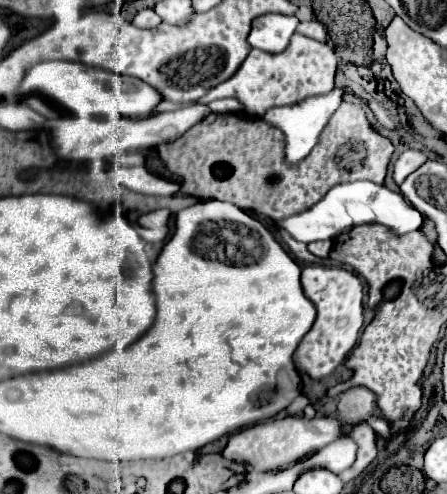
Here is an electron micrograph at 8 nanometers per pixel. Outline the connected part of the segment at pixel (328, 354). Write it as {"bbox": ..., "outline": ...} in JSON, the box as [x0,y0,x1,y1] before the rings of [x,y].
{"bbox":[293,266,363,380],"outline":[[[305,266],[301,272],[301,286],[305,296],[317,308],[317,318],[295,350],[293,362],[297,372],[305,372],[311,380],[321,380],[347,358],[359,338],[363,328],[363,284],[357,274],[345,268]]]}

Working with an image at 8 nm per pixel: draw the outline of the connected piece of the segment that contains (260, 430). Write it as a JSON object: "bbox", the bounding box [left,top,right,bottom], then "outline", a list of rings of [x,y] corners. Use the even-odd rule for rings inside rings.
{"bbox":[223,416,341,472],"outline":[[[287,416],[287,418],[277,418],[277,420],[267,420],[261,424],[255,424],[251,428],[245,428],[237,434],[233,434],[223,450],[223,456],[233,462],[249,464],[257,472],[271,472],[271,470],[281,470],[287,466],[293,466],[299,462],[303,456],[309,456],[335,438],[341,436],[341,422],[329,416],[315,416],[311,420],[303,416]]]}

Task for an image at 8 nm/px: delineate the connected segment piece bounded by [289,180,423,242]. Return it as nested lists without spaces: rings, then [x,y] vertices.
[[[363,180],[363,182],[347,182],[347,184],[339,184],[331,188],[321,202],[317,202],[305,212],[299,212],[297,216],[291,216],[289,222],[293,222],[295,240],[313,242],[313,240],[331,240],[361,224],[381,224],[393,230],[393,234],[403,236],[407,232],[417,230],[423,218],[411,204],[405,202],[405,198],[399,192],[393,192],[381,184]]]

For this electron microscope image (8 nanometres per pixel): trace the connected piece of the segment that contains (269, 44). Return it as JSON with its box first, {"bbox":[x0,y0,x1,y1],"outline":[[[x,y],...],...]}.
{"bbox":[249,14,299,52],"outline":[[[263,14],[253,20],[253,28],[249,34],[249,44],[253,48],[265,52],[283,52],[293,36],[299,20],[295,16],[285,14]]]}

